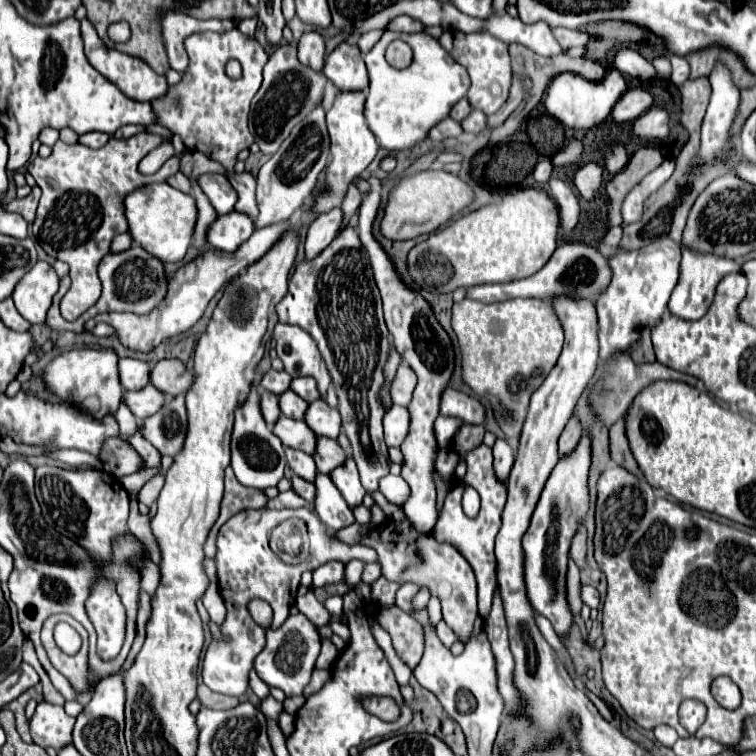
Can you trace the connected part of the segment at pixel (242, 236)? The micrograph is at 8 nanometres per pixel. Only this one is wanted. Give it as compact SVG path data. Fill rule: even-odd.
M231 211L227 215L217 217L217 221L209 227L207 241L215 249L233 253L237 247L241 247L253 235L253 231L255 231L255 223L251 217Z

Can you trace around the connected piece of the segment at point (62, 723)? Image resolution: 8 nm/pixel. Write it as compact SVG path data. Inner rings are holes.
M47 701L39 703L35 715L31 717L31 737L39 747L63 749L73 743L73 723L75 717L69 717L63 707L51 705Z

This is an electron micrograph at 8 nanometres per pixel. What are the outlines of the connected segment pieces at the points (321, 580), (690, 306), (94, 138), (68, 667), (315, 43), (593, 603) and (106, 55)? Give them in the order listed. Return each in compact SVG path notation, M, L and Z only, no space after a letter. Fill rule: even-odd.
M329 561L313 571L313 585L329 585L345 581L345 565L341 561Z
M683 247L683 261L681 261L681 277L679 277L679 283L669 299L669 313L673 317L679 317L679 319L685 319L685 321L699 321L709 305L713 303L713 297L715 297L715 289L719 285L719 281L731 273L731 271L739 271L741 265L737 261L729 261L729 259L723 259L723 257L715 257L715 255L701 255L701 253L695 253L691 249L685 249Z
M93 131L93 133L85 133L85 135L81 135L81 137L79 137L79 143L81 143L81 145L87 145L87 147L97 149L97 147L103 147L111 137L113 137L113 135Z
M53 615L45 621L43 625L43 631L41 631L41 641L43 641L43 647L51 659L51 663L71 681L71 685L75 689L85 689L85 685L89 683L89 675L87 675L87 631L83 629L81 623L77 623L73 617L69 615ZM59 621L65 621L69 623L83 639L83 645L79 649L79 653L75 657L63 653L57 645L55 645L55 639L53 639L53 629Z
M303 33L297 43L297 59L301 65L321 71L325 65L325 41L319 33Z
M585 585L585 587L581 589L581 599L583 599L583 603L587 603L589 607L597 607L597 605L599 605L599 591L597 591L595 587L591 587L591 585Z
M89 19L81 21L81 35L83 35L85 55L87 55L89 63L105 79L109 79L113 85L117 85L127 97L133 97L135 101L153 101L153 99L163 97L167 93L169 85L167 85L167 79L163 75L153 73L153 69L149 69L149 65L145 65L145 61L137 61L137 57L129 57L127 53L105 47L105 43L101 41L101 37L97 37L97 31L93 29L93 23L89 23Z

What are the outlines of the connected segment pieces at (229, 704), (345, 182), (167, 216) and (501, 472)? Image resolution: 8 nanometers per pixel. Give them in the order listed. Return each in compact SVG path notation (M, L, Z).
M199 683L197 699L201 701L203 707L209 709L233 709L237 703L241 703L237 697L225 697L221 693L213 693L205 683Z
M339 91L333 107L327 111L327 129L329 129L329 135L331 135L331 157L333 159L327 167L327 177L325 177L323 187L313 197L313 205L309 207L309 211L313 215L323 215L329 209L339 207L341 201L345 199L347 187L353 181L353 177L363 173L379 151L377 141L375 141L373 133L369 131L369 127L365 123L363 105L365 105L365 93L363 91L349 91L349 93Z
M169 183L145 185L125 197L125 217L129 221L131 237L145 251L159 257L165 263L183 261L197 223L197 207L191 195L173 189Z
M499 437L497 443L493 445L493 457L495 457L495 473L499 479L507 479L511 465L513 465L513 449L509 447L509 443Z

